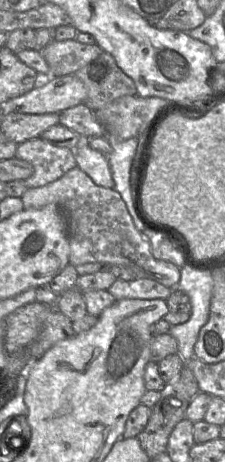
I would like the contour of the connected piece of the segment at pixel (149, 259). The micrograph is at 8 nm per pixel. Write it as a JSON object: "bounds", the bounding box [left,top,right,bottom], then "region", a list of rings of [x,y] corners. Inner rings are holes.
{"bounds":[21,167,181,288],"region":[[[79,167],[71,169],[50,184],[28,188],[21,198],[25,209],[38,209],[45,206],[59,207],[68,229],[70,264],[78,266],[99,262],[126,266],[137,274],[137,279],[154,279],[169,288],[177,286],[181,267],[156,259],[142,231],[136,228],[121,195],[114,188],[96,185]]]}

